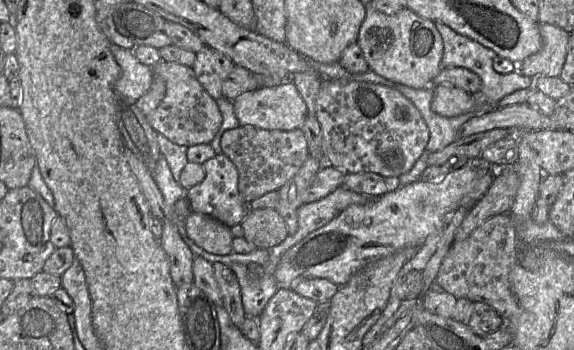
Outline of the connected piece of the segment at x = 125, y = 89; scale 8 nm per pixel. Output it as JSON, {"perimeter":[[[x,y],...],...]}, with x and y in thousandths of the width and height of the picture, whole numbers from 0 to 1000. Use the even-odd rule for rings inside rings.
{"perimeter":[[[193,123],[193,146],[211,194],[211,217],[200,240],[204,271],[239,291],[256,266],[270,223],[265,191],[246,180],[233,143]]]}

